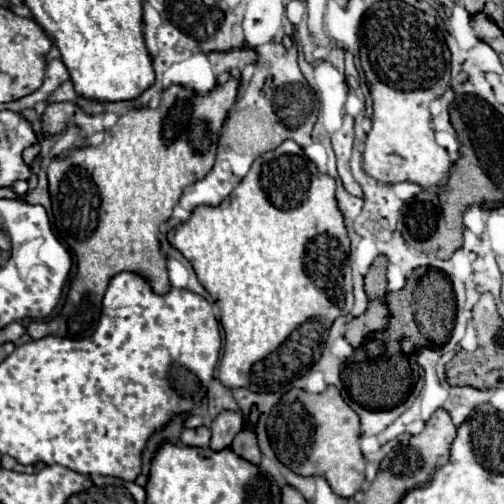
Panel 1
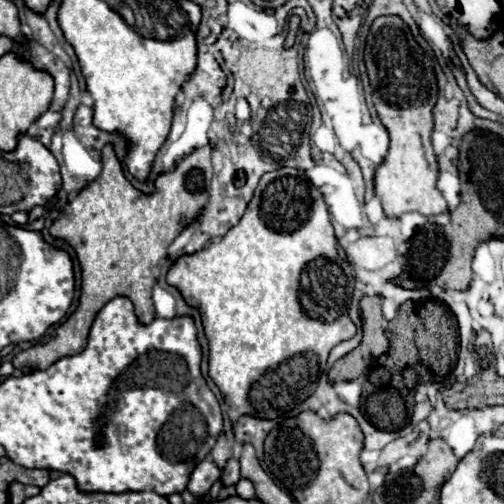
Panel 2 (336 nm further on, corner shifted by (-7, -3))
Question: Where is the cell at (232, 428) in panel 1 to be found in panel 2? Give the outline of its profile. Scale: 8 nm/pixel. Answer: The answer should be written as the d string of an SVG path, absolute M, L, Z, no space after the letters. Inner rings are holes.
M230 459L222 471L222 485L236 485L240 481L240 463L236 459Z

